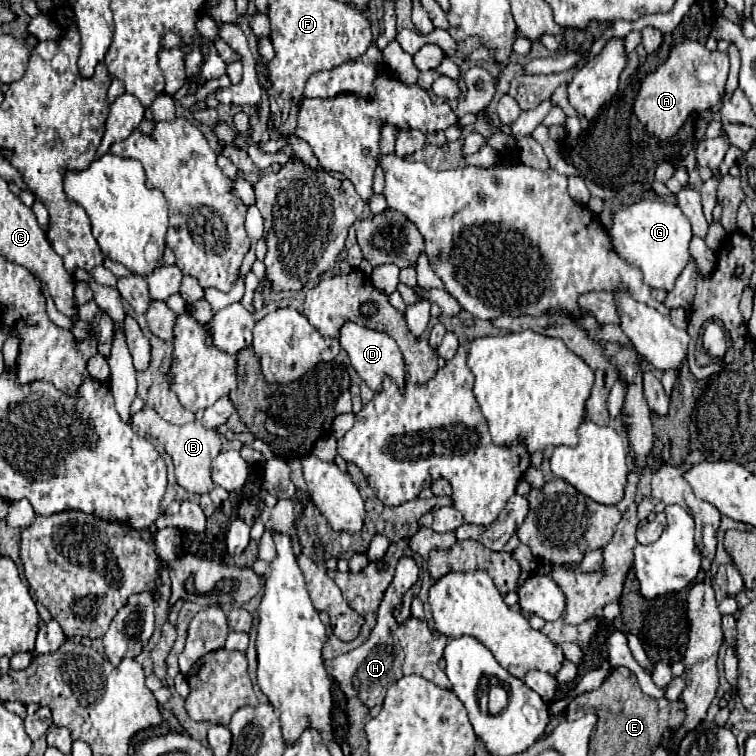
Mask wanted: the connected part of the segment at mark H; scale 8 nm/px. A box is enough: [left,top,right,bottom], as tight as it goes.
[326,557,452,707]

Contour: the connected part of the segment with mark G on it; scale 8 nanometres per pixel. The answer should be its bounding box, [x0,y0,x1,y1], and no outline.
[608,201,692,291]

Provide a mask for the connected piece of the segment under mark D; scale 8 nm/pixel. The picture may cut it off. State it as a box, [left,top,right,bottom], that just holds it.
[340,321,404,391]

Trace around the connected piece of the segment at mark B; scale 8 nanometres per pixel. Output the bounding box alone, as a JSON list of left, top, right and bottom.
[132,407,222,493]

